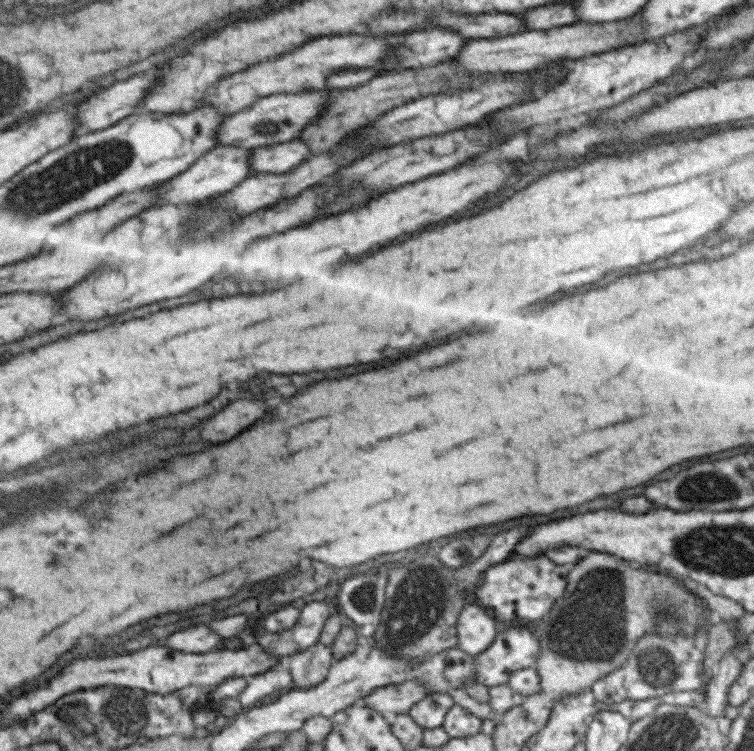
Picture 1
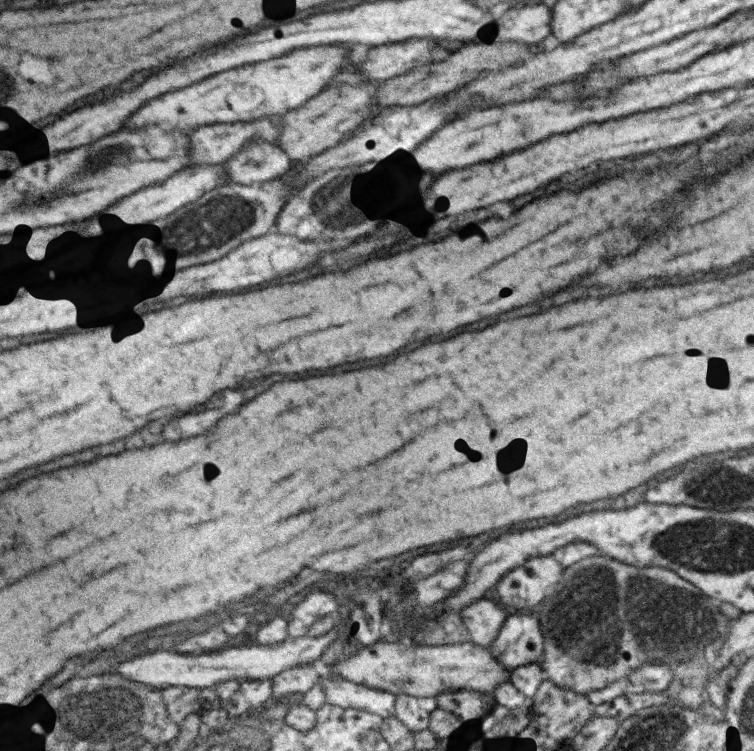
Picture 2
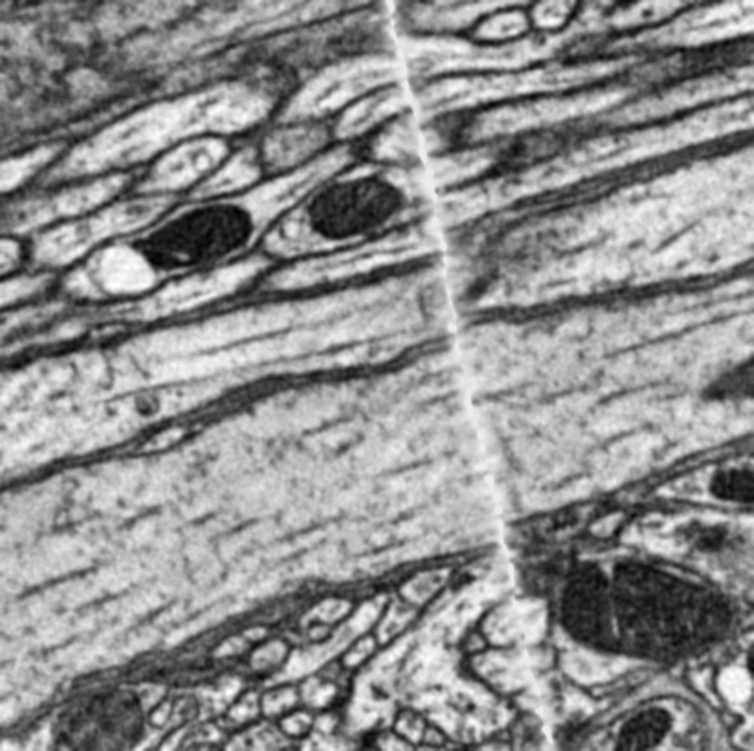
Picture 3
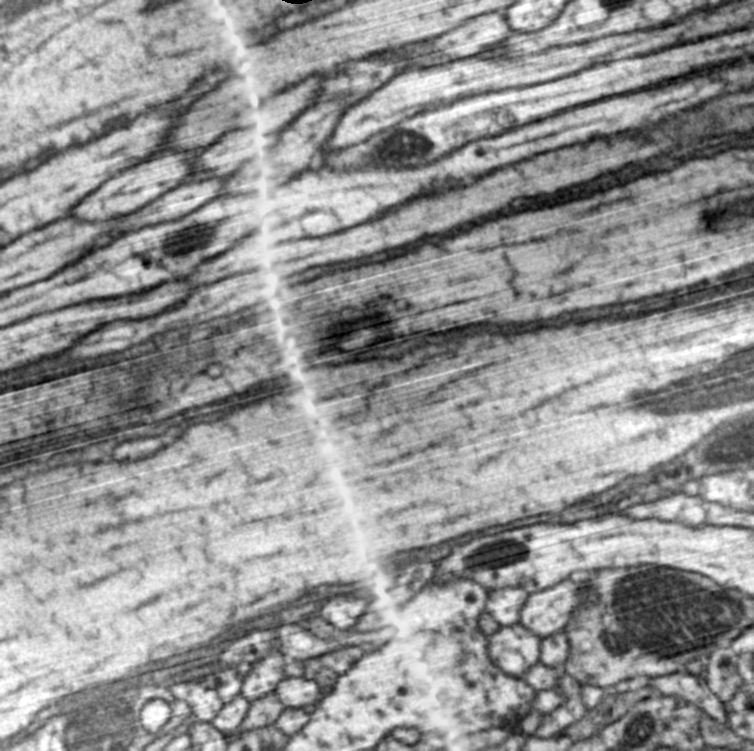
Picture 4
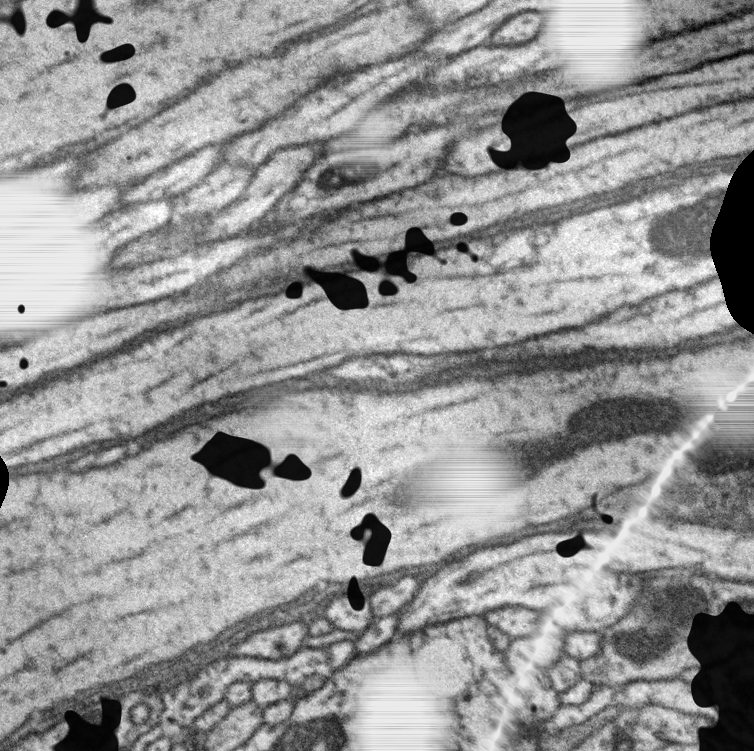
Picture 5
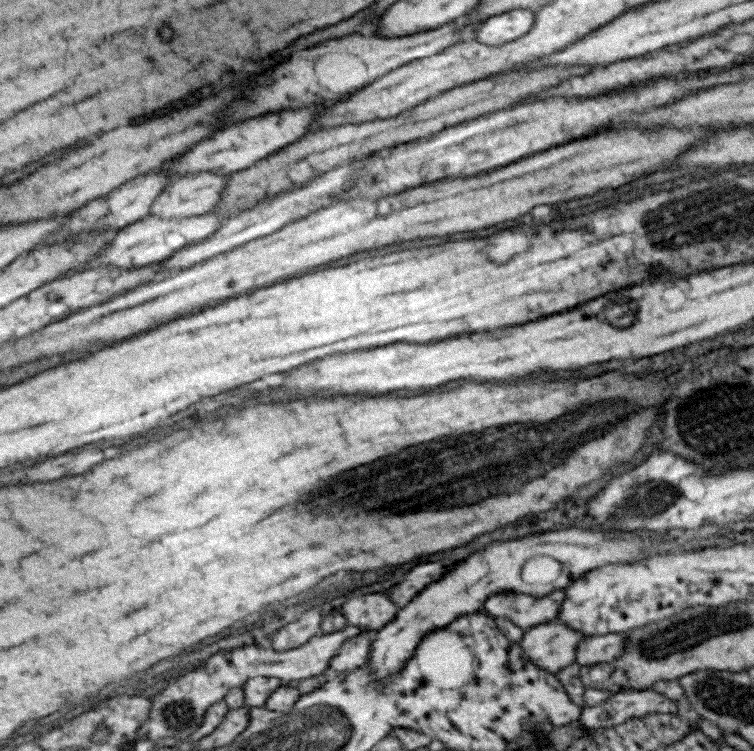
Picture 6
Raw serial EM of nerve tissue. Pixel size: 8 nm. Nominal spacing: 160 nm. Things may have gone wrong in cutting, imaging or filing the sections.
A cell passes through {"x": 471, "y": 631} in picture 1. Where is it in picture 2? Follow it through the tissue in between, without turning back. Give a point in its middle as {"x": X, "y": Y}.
{"x": 484, "y": 618}

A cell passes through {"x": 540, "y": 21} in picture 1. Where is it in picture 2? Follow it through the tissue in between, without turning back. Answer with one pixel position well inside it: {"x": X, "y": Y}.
{"x": 527, "y": 25}

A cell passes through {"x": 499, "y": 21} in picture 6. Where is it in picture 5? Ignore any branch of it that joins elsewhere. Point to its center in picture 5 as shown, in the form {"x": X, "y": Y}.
{"x": 522, "y": 28}

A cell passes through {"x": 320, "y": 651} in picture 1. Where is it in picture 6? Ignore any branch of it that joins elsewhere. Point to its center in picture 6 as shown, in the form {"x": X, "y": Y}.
{"x": 236, "y": 721}

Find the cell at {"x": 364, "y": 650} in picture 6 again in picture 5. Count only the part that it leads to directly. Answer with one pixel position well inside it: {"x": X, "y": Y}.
{"x": 382, "y": 630}

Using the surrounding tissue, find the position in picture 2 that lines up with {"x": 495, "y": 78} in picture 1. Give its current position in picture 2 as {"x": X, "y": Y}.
{"x": 502, "y": 80}

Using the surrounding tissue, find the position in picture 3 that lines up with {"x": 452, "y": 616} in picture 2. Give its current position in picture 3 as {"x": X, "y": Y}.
{"x": 454, "y": 624}

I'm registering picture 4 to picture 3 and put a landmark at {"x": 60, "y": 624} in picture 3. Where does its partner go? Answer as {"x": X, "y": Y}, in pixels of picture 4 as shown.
{"x": 61, "y": 625}

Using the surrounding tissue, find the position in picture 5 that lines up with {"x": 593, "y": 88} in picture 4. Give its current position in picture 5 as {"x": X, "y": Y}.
{"x": 591, "y": 104}

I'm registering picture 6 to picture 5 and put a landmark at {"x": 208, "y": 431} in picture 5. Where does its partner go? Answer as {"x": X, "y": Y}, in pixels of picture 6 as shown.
{"x": 213, "y": 424}

